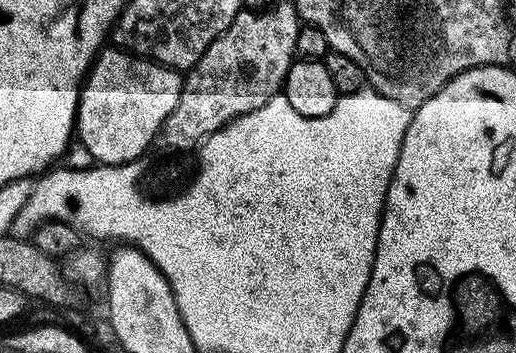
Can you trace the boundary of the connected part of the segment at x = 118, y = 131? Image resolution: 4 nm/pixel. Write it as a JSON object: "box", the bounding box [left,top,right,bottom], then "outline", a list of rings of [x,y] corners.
{"box":[74,47,184,165],"outline":[[[104,47],[96,54],[91,69],[88,71],[87,77],[84,78],[84,84],[80,87],[80,102],[76,108],[76,123],[74,126],[75,136],[80,137],[80,141],[84,144],[84,149],[93,158],[93,162],[101,165],[124,165],[127,161],[140,161],[143,153],[151,147],[160,136],[160,129],[166,123],[166,119],[170,115],[170,111],[174,111],[174,107],[178,107],[178,99],[182,95],[182,87],[184,86],[184,77],[175,69],[168,69],[165,65],[159,65],[157,61],[153,61],[146,57],[138,57],[134,53],[129,53],[119,47]]]}

